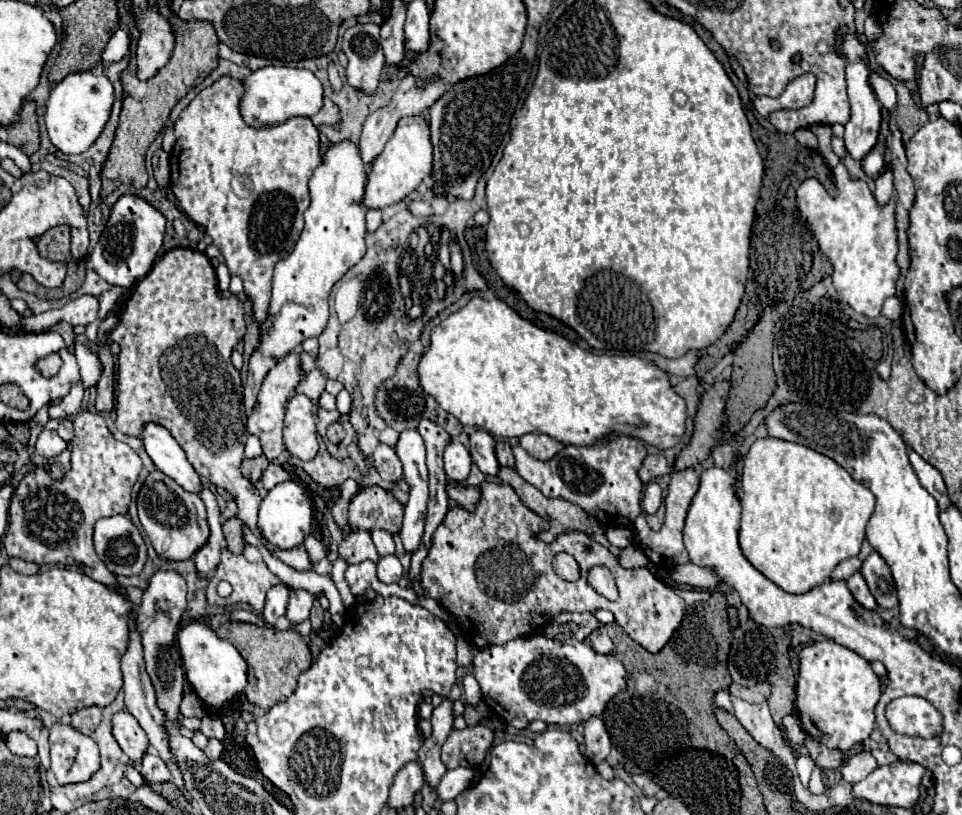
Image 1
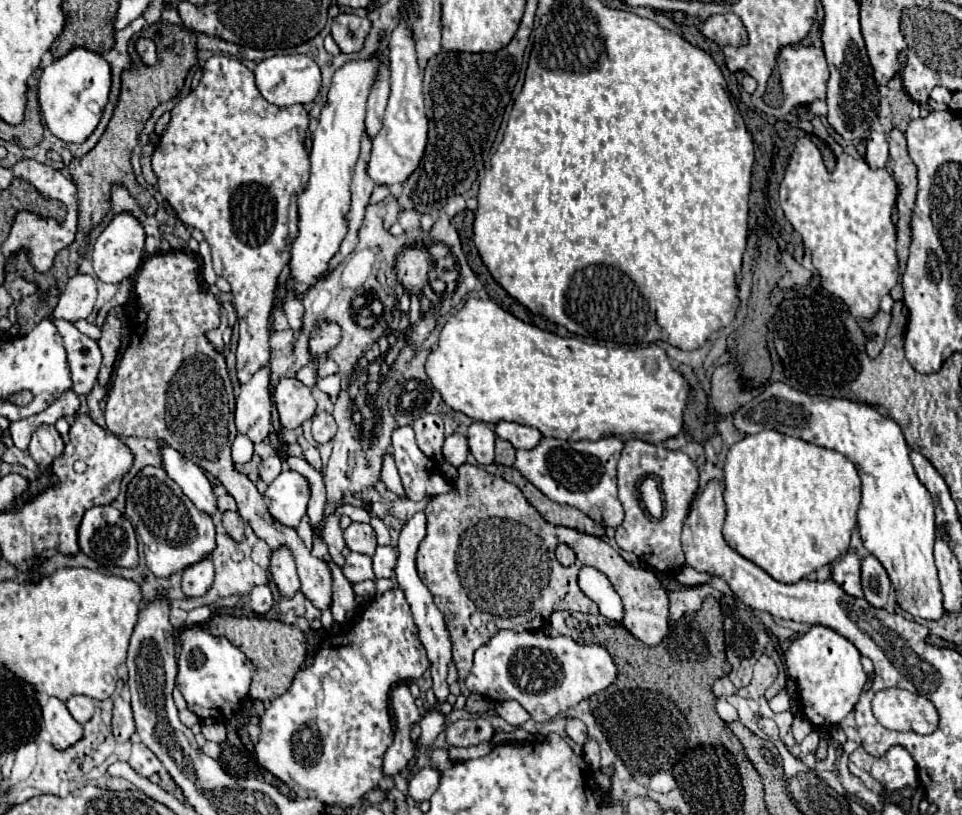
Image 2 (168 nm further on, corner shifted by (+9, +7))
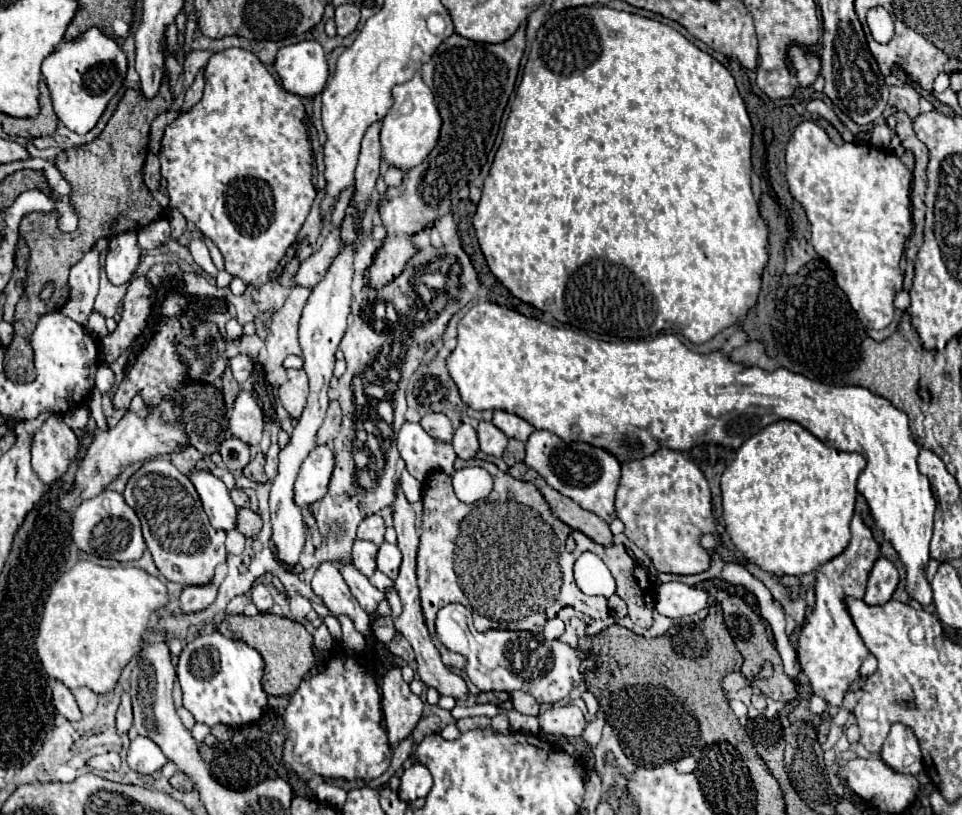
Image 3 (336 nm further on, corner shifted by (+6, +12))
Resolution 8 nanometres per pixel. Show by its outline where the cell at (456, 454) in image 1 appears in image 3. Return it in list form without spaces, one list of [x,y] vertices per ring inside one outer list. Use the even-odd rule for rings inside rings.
[[[463,422],[457,430],[455,430],[455,436],[453,436],[453,448],[455,448],[455,454],[461,458],[461,460],[469,460],[473,458],[477,452],[479,452],[479,440],[477,440],[477,432],[471,424]]]

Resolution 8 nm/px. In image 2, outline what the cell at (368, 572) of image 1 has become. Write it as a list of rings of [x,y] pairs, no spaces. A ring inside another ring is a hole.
[[[350,553],[342,565],[342,573],[344,577],[354,585],[366,579],[374,579],[372,573],[372,559],[368,555],[360,555],[360,553]]]

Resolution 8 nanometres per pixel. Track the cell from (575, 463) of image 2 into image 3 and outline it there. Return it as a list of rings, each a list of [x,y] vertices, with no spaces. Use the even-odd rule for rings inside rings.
[[[535,430],[525,442],[525,450],[527,450],[525,464],[537,470],[539,476],[543,476],[549,486],[559,490],[563,496],[575,500],[581,508],[601,516],[607,524],[611,524],[617,518],[613,500],[615,500],[615,490],[619,486],[621,466],[611,454],[583,442],[567,444],[559,436],[547,430]]]

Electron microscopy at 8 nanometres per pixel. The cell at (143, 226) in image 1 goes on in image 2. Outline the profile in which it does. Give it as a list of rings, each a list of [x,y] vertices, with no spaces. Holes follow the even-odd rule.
[[[122,211],[112,217],[106,229],[98,235],[92,251],[94,273],[104,283],[120,283],[126,277],[134,277],[138,267],[142,265],[142,251],[144,251],[144,225],[128,211]]]

